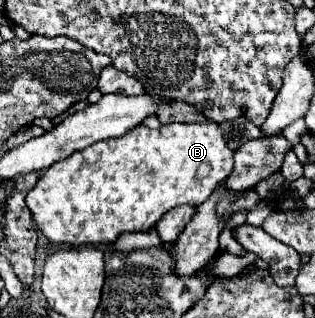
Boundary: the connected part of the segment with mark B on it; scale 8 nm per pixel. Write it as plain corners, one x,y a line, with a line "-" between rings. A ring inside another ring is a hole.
169,123
161,129
137,125
123,137
97,141
43,171
37,185
27,193
27,207
41,233
53,243
87,247
115,243
121,233
149,231
169,209
179,205
201,205
217,183
233,171
233,151
227,147
217,123

